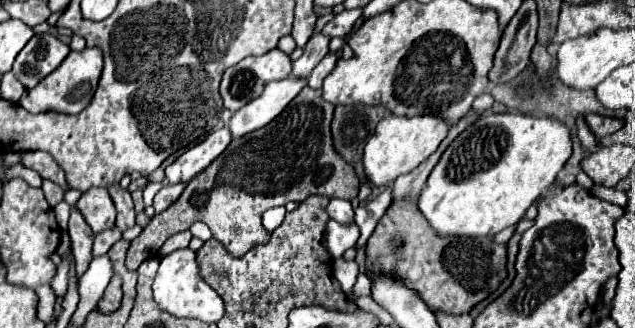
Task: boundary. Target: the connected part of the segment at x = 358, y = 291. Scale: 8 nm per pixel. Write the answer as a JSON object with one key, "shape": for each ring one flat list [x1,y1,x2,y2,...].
{"shape":[[362,271,362,273,358,273,358,281,356,281,356,285,354,285,352,293,354,293,356,297,370,295,370,279,366,277,366,273,364,273,364,271]]}

